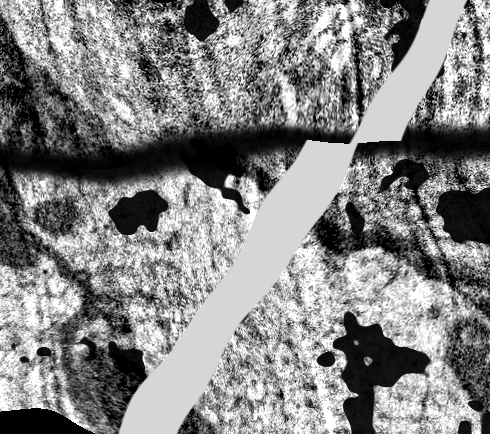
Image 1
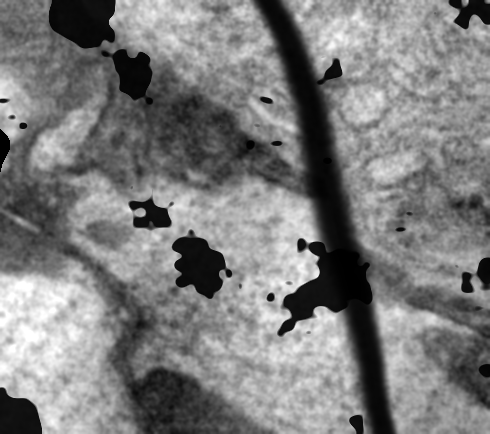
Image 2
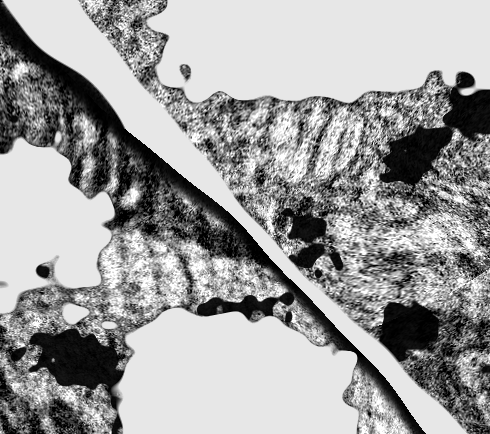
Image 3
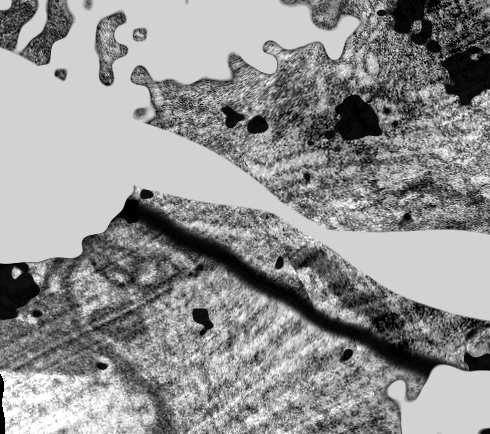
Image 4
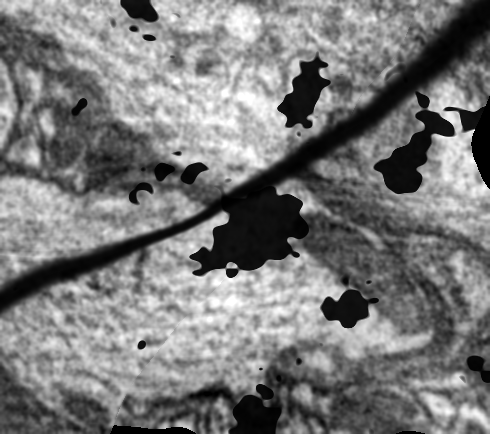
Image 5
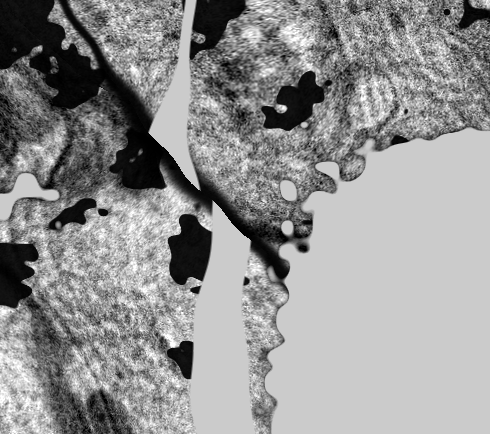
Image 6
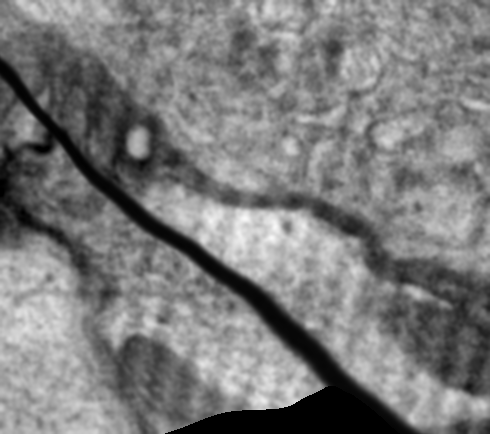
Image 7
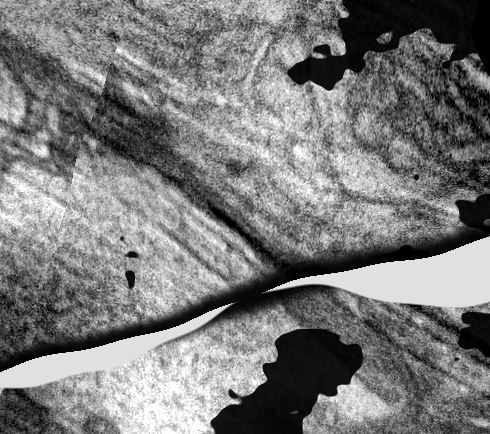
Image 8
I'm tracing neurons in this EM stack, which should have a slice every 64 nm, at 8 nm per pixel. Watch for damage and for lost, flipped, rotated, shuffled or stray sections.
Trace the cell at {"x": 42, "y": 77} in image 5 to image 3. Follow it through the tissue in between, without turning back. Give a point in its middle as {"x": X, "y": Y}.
{"x": 83, "y": 133}

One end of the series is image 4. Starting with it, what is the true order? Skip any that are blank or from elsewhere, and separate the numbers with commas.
4, 1, 2, 7, 6, 3, 5, 8

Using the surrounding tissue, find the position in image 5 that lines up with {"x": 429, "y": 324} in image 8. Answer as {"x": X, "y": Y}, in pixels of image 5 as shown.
{"x": 439, "y": 240}

